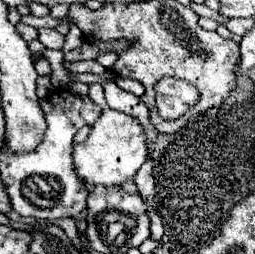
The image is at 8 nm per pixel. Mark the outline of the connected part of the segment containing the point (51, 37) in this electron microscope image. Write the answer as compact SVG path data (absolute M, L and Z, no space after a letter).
M40 28L38 30L40 32L40 42L46 46L46 48L50 48L50 50L62 50L62 46L64 46L64 36L62 34L58 34L54 28Z

